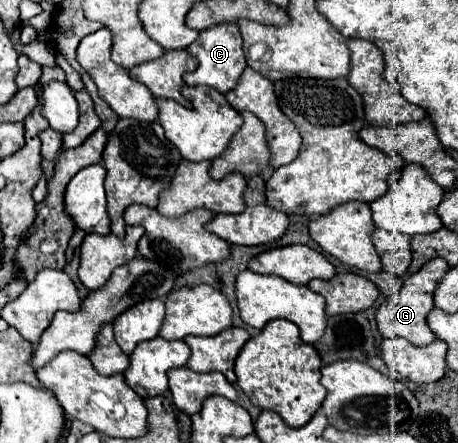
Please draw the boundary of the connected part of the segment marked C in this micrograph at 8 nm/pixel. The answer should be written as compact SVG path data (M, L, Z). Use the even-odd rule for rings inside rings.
M234 22L230 24L216 24L214 28L206 28L198 34L198 40L188 46L188 52L198 60L198 68L194 72L186 72L184 82L190 86L210 86L222 94L236 86L242 70L246 68L246 56L242 50L242 36Z

